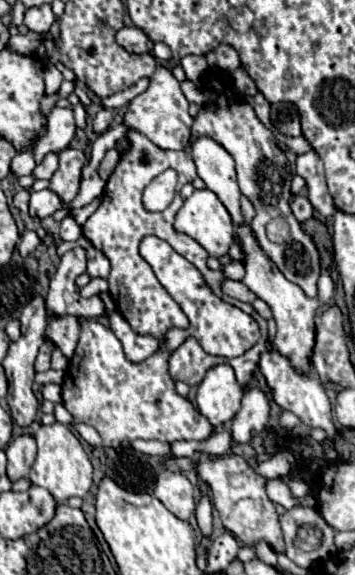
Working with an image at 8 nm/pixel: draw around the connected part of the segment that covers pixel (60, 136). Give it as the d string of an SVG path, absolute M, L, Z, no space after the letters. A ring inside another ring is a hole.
M54 108L46 122L46 132L40 136L34 148L36 162L42 162L44 154L48 152L60 152L64 150L70 140L74 138L76 126L74 126L74 112L72 108Z

